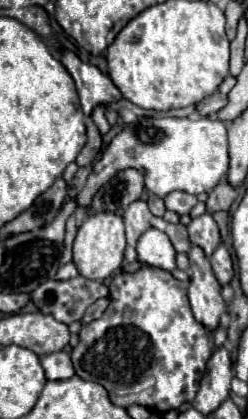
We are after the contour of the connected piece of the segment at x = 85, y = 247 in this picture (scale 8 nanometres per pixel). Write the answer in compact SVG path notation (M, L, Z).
M99 212L83 220L73 244L73 262L81 276L103 282L105 278L113 276L121 268L123 252L125 252L125 228L121 216L113 212Z

